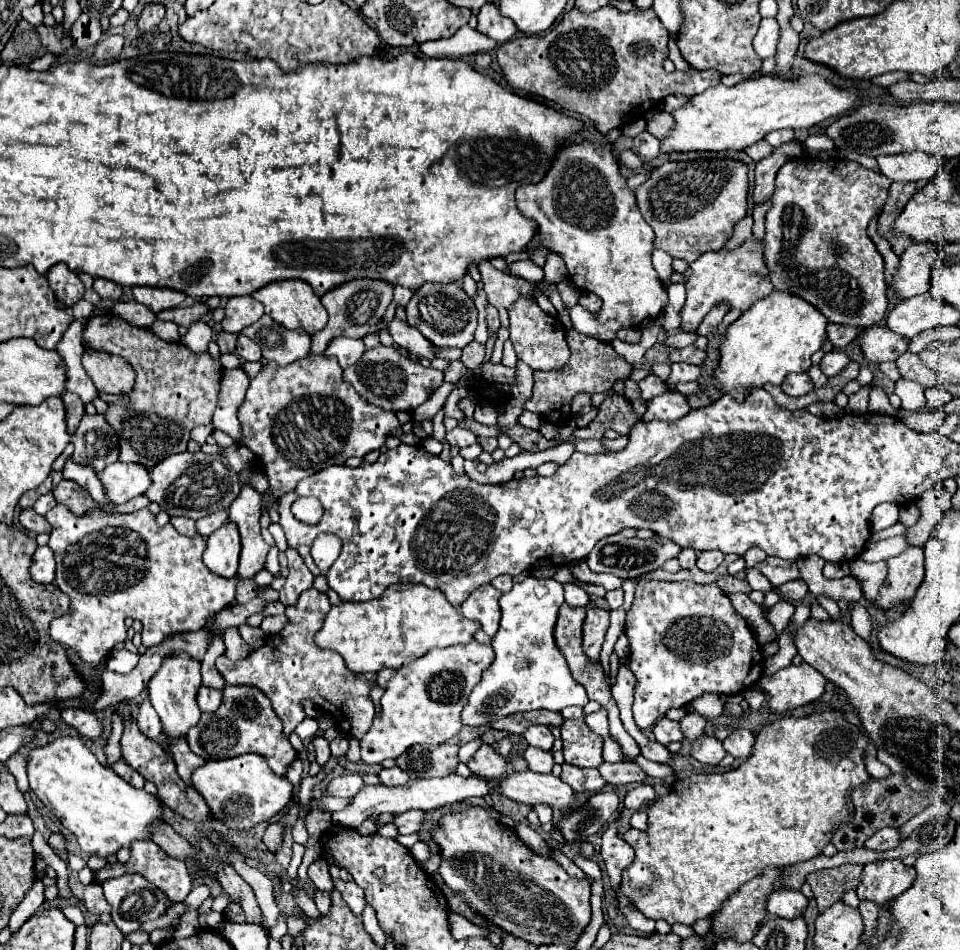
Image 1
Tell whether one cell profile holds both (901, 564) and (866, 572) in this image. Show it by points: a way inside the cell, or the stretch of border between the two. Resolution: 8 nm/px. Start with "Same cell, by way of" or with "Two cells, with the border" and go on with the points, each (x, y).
Two cells, with the border (873, 603), (877, 599), (880, 587), (882, 587), (882, 585), (884, 584), (885, 576), (887, 575), (886, 560)

